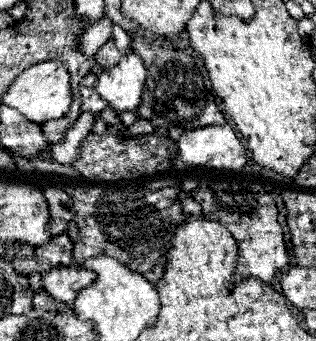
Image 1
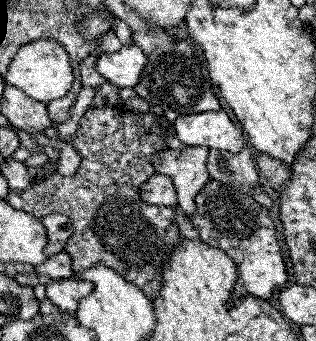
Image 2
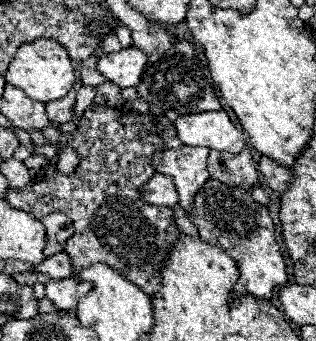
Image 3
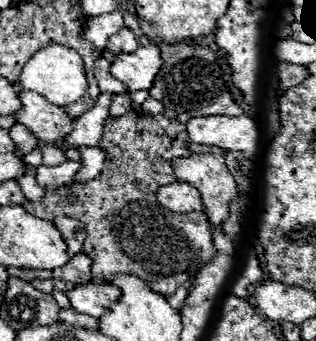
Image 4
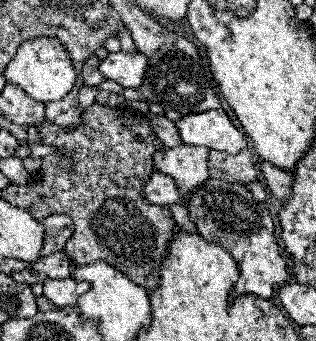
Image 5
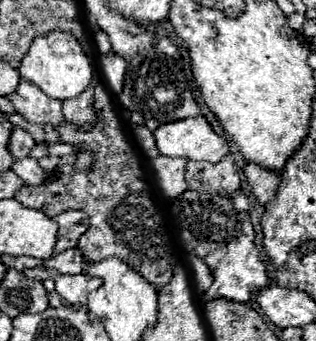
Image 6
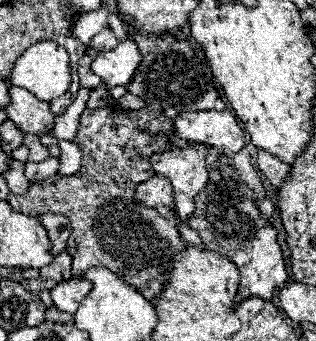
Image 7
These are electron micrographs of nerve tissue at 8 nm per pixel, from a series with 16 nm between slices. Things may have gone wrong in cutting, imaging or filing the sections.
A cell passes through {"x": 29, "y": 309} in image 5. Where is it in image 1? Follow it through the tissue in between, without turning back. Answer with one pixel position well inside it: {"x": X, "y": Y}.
{"x": 2, "y": 293}

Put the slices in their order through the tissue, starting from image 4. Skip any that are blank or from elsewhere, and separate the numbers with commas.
4, 7, 1, 2, 3, 6, 5

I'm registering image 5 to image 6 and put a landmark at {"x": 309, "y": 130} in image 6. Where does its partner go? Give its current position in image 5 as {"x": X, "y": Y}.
{"x": 315, "y": 133}

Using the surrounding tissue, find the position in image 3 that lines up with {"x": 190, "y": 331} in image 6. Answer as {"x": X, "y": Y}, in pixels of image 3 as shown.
{"x": 184, "y": 336}

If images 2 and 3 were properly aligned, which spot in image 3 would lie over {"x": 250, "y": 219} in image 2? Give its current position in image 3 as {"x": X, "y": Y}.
{"x": 250, "y": 219}

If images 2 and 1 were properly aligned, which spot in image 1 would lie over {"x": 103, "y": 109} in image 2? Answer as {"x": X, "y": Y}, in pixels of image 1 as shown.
{"x": 105, "y": 135}

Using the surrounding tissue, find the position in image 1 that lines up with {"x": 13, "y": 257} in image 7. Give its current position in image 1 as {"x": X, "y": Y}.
{"x": 12, "y": 231}

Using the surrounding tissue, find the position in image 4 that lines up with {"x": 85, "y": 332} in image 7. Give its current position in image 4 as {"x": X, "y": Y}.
{"x": 115, "y": 338}

